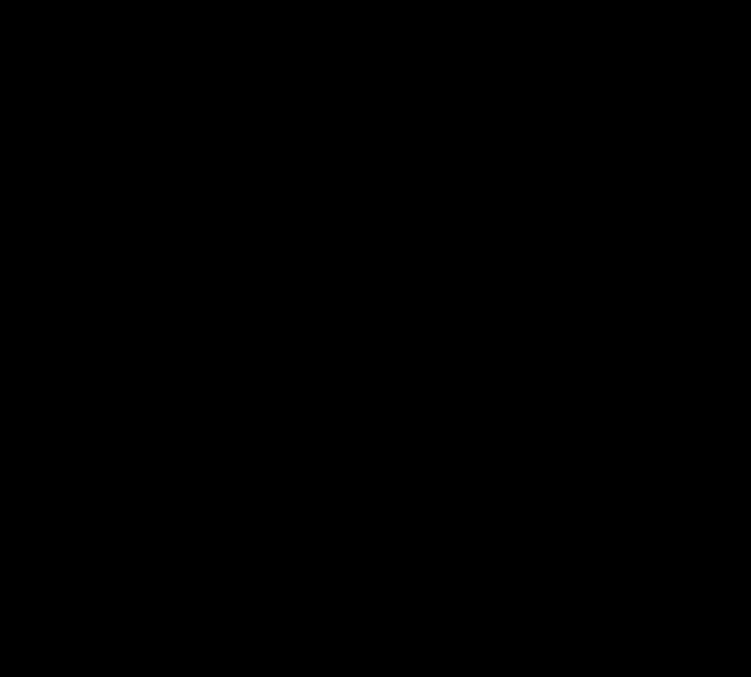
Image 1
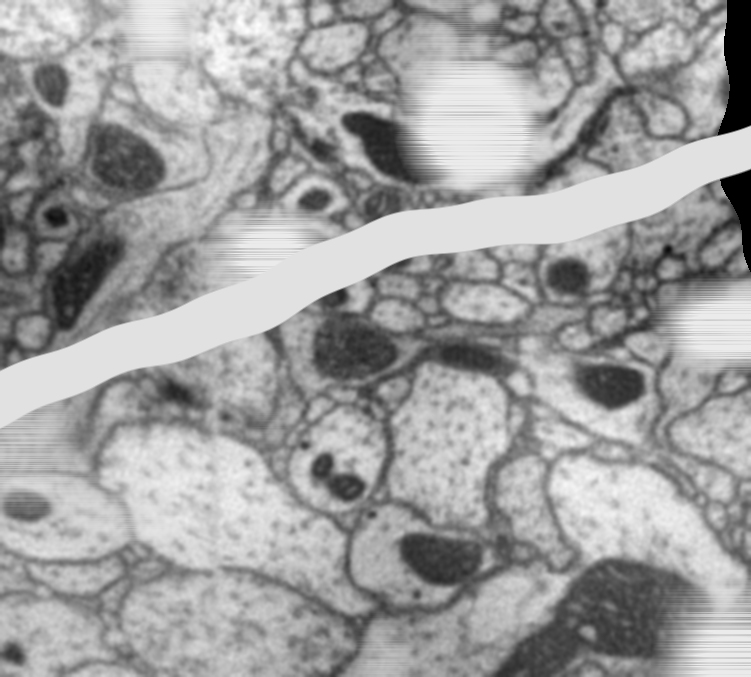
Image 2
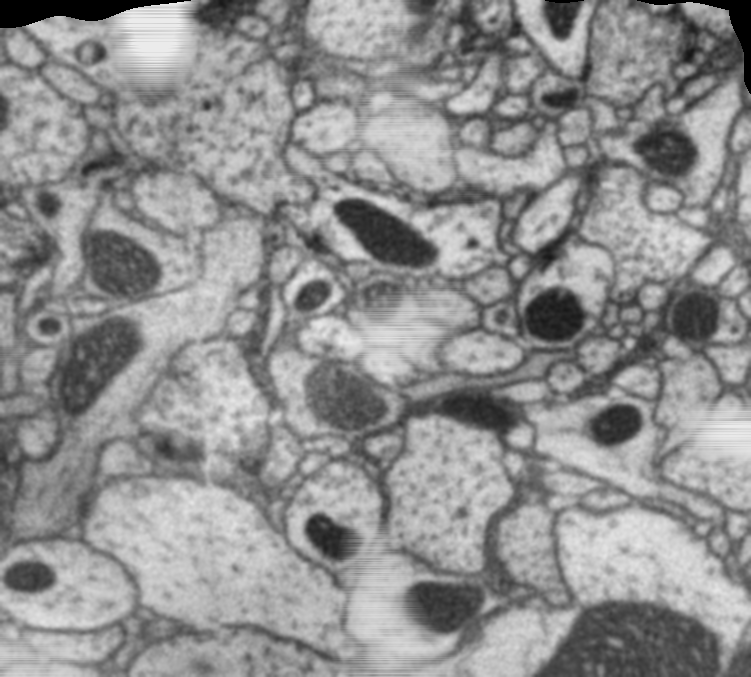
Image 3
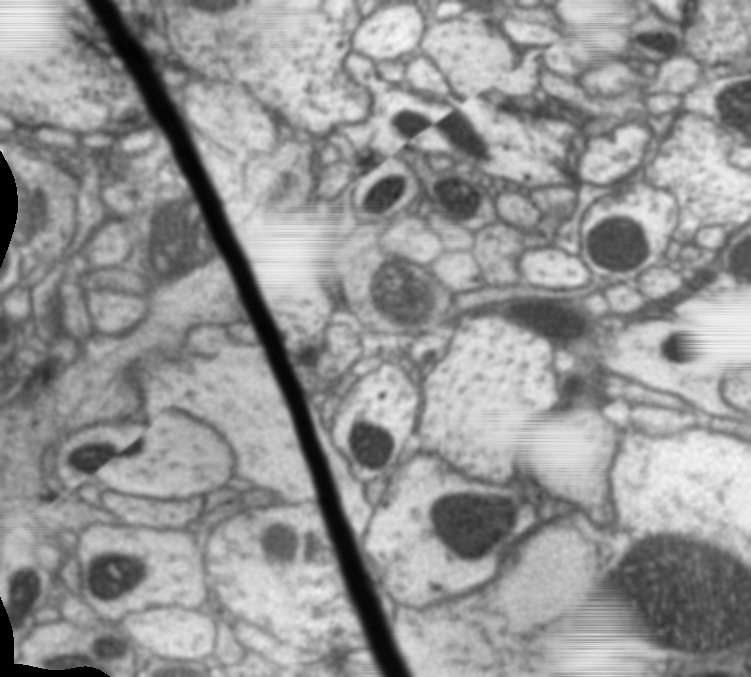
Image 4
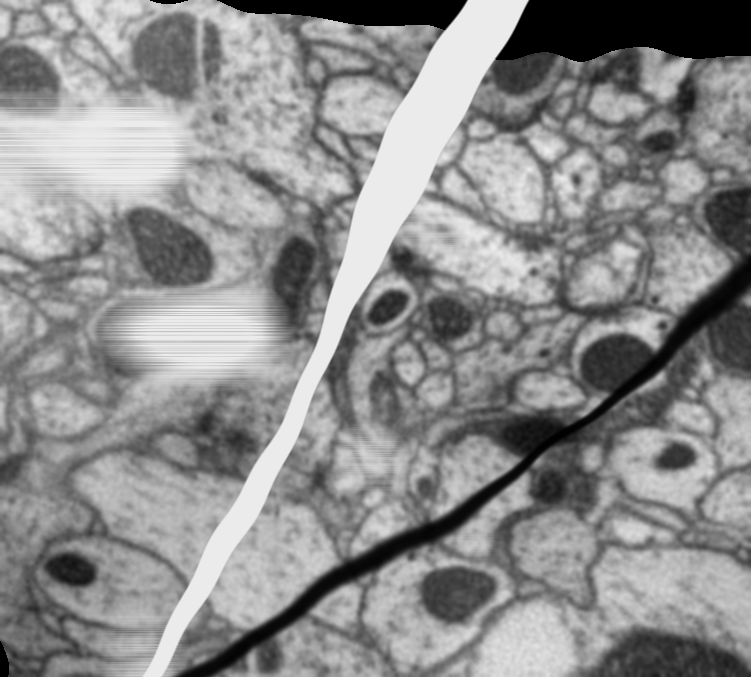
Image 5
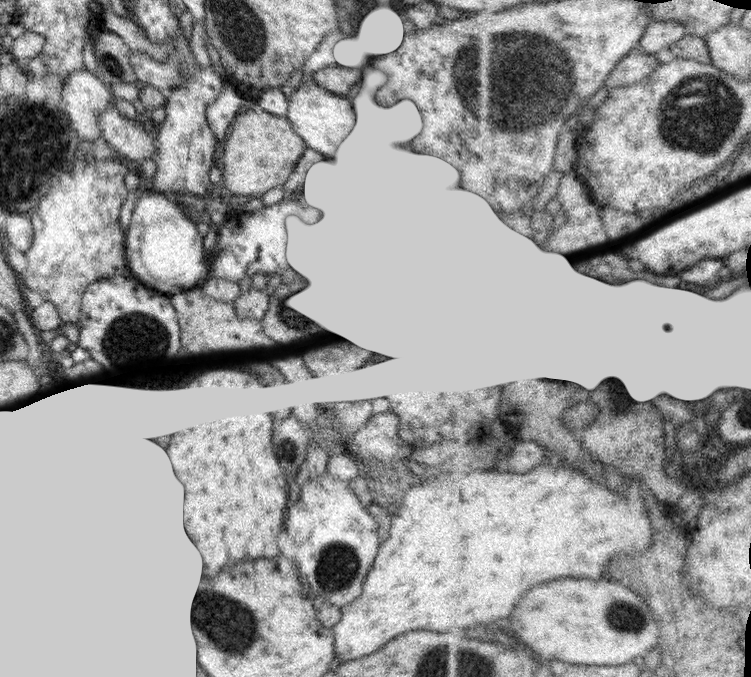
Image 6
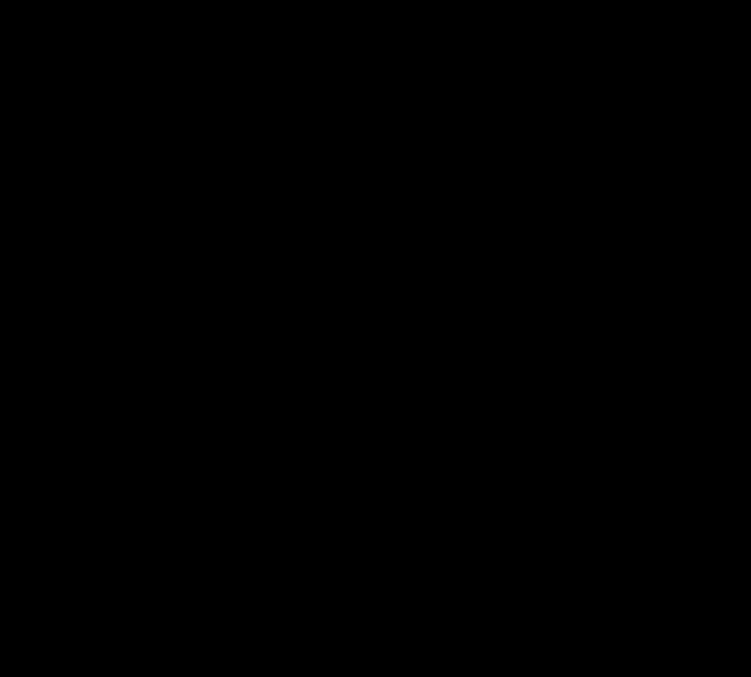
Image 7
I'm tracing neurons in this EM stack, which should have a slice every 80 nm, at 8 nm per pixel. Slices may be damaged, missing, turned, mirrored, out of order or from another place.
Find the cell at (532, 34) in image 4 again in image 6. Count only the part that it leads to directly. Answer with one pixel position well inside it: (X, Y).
(217, 118)

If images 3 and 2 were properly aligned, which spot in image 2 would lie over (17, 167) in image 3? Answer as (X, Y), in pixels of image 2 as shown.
(21, 43)

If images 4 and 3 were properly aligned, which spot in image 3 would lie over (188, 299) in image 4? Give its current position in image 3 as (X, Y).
(103, 413)

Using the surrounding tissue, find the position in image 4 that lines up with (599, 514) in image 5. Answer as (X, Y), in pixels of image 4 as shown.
(623, 406)

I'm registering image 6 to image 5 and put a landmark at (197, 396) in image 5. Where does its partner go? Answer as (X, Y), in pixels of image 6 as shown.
(515, 406)

